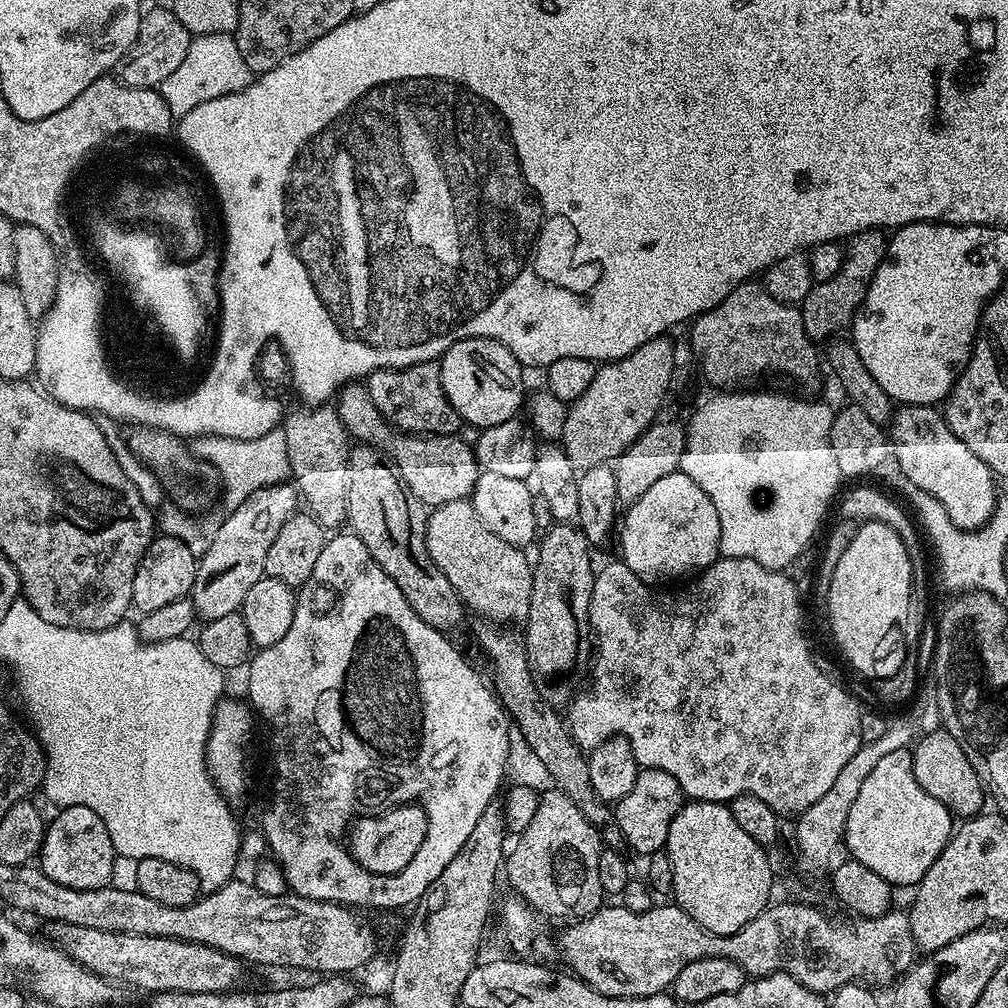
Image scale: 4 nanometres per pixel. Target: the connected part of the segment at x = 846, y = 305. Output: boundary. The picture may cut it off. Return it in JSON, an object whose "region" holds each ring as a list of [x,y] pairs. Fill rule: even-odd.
{"region":[[[880,230],[860,232],[847,241],[844,250],[844,261],[838,270],[838,274],[834,274],[834,278],[830,278],[830,282],[813,283],[812,289],[806,294],[804,303],[799,305],[800,313],[804,319],[804,329],[813,342],[821,342],[820,340],[824,340],[823,342],[831,341],[843,333],[840,332],[843,328],[844,331],[851,329],[852,322],[856,319],[856,311],[862,306],[862,302],[870,290],[870,282],[887,254],[888,240],[885,233]]]}

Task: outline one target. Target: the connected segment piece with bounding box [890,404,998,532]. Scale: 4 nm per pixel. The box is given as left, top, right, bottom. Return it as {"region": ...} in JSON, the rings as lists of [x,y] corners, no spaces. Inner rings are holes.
{"region":[[[905,404],[893,411],[890,421],[890,452],[894,464],[900,467],[900,472],[907,483],[918,486],[926,494],[938,498],[942,506],[946,506],[946,514],[950,520],[964,532],[975,532],[991,520],[998,491],[997,477],[950,430],[943,415],[935,407],[926,404]]]}

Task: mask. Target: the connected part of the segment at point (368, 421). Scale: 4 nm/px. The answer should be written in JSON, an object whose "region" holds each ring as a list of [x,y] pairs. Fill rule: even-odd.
{"region":[[[349,382],[337,391],[334,409],[353,441],[380,449],[394,465],[400,483],[407,495],[429,509],[446,502],[469,499],[482,471],[476,462],[471,443],[459,440],[459,435],[438,436],[435,434],[413,434],[401,432],[389,425],[384,415],[374,406],[367,387],[360,382]]]}

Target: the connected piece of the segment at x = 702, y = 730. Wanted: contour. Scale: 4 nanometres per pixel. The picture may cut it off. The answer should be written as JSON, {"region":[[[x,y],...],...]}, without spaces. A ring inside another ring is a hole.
{"region":[[[718,558],[709,568],[705,568],[703,572],[695,577],[696,580],[689,588],[684,588],[681,592],[664,592],[668,590],[657,590],[653,585],[642,582],[642,578],[638,578],[634,574],[634,570],[630,570],[630,566],[626,566],[623,560],[613,559],[613,564],[608,564],[604,569],[595,573],[592,582],[592,597],[590,598],[590,625],[591,635],[594,637],[594,655],[592,660],[592,681],[588,684],[588,692],[580,692],[572,700],[572,713],[567,713],[566,723],[568,731],[571,733],[572,741],[576,743],[581,750],[591,750],[597,748],[604,740],[611,740],[614,736],[625,736],[630,742],[630,750],[634,750],[634,758],[640,763],[641,768],[657,768],[658,770],[666,770],[666,774],[671,774],[673,778],[678,778],[678,786],[684,791],[685,797],[689,801],[695,802],[705,800],[711,804],[722,804],[731,802],[739,796],[753,796],[754,798],[762,798],[762,802],[766,802],[766,806],[770,806],[770,810],[774,810],[781,817],[795,817],[797,814],[804,812],[810,806],[814,806],[814,802],[818,802],[818,798],[822,798],[822,794],[826,794],[826,790],[830,790],[830,785],[834,783],[834,778],[838,778],[838,773],[842,770],[842,766],[846,766],[846,762],[850,762],[850,758],[854,758],[854,750],[858,750],[858,746],[862,743],[860,739],[860,713],[862,705],[847,692],[840,684],[835,684],[822,669],[816,665],[816,660],[812,657],[812,652],[808,649],[808,640],[804,637],[804,616],[800,613],[800,592],[796,589],[796,584],[790,577],[784,576],[783,571],[767,568],[758,562],[754,562],[750,558]]]}

